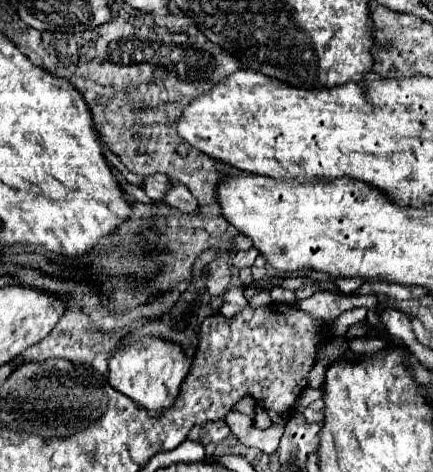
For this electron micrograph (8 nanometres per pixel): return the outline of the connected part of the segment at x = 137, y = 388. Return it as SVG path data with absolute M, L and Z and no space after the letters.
M141 336L139 340L129 340L111 356L109 384L147 412L163 412L177 398L179 386L185 380L189 366L191 360L177 342L165 340L161 336Z

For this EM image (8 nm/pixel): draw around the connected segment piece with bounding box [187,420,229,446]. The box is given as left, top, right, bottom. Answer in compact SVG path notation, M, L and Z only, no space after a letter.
M217 420L217 422L207 422L207 424L201 424L197 428L191 428L189 432L189 440L195 440L195 442L201 442L203 446L207 446L207 442L221 442L223 440L223 434L227 434L229 430L225 430L223 426L223 420Z

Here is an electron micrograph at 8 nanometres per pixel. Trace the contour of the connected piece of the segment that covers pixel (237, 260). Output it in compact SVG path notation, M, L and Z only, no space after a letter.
M249 248L249 250L243 250L243 252L237 252L233 256L233 266L235 268L251 268L253 266L253 260L257 258L257 250L255 248Z

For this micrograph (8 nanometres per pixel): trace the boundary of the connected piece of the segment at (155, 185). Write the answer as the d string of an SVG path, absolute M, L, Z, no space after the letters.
M153 174L153 176L145 176L143 178L143 190L151 200L163 200L169 184L167 184L167 176L165 174Z

